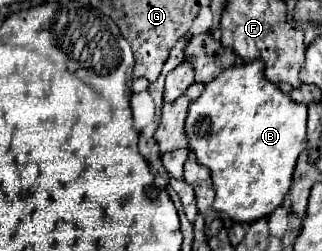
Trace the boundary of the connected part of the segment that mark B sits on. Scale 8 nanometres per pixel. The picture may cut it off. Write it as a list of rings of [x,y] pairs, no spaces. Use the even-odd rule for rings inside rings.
[[[260,60],[232,66],[206,84],[202,96],[190,104],[186,132],[198,162],[212,172],[212,182],[216,186],[214,208],[218,212],[228,214],[240,224],[250,224],[270,216],[284,202],[292,186],[296,160],[306,150],[306,116],[306,104],[292,102],[288,94],[264,78]]]

